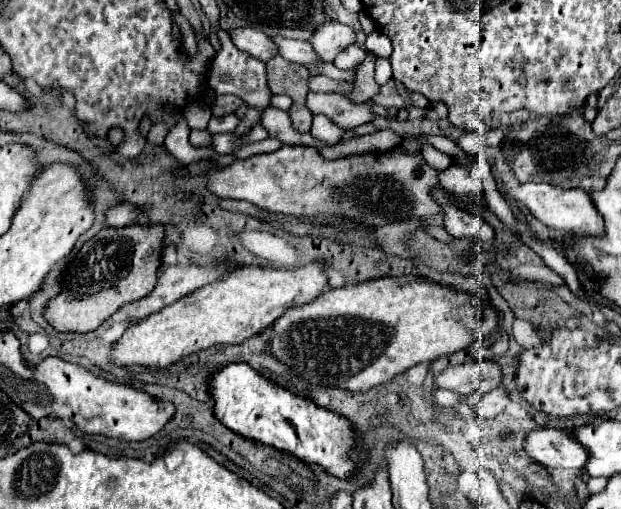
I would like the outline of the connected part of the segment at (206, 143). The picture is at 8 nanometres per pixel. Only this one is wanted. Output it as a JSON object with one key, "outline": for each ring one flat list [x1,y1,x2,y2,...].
{"outline":[[191,130,189,135,189,141,195,147,206,147,208,149,213,149,212,137,207,130]]}

